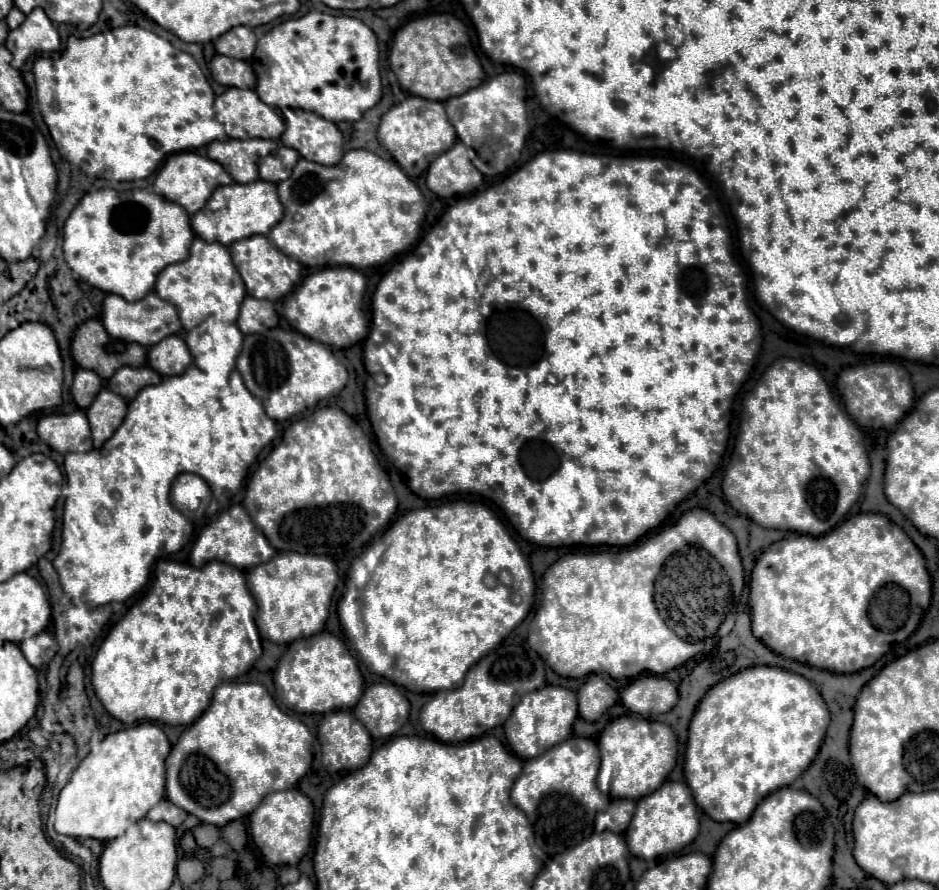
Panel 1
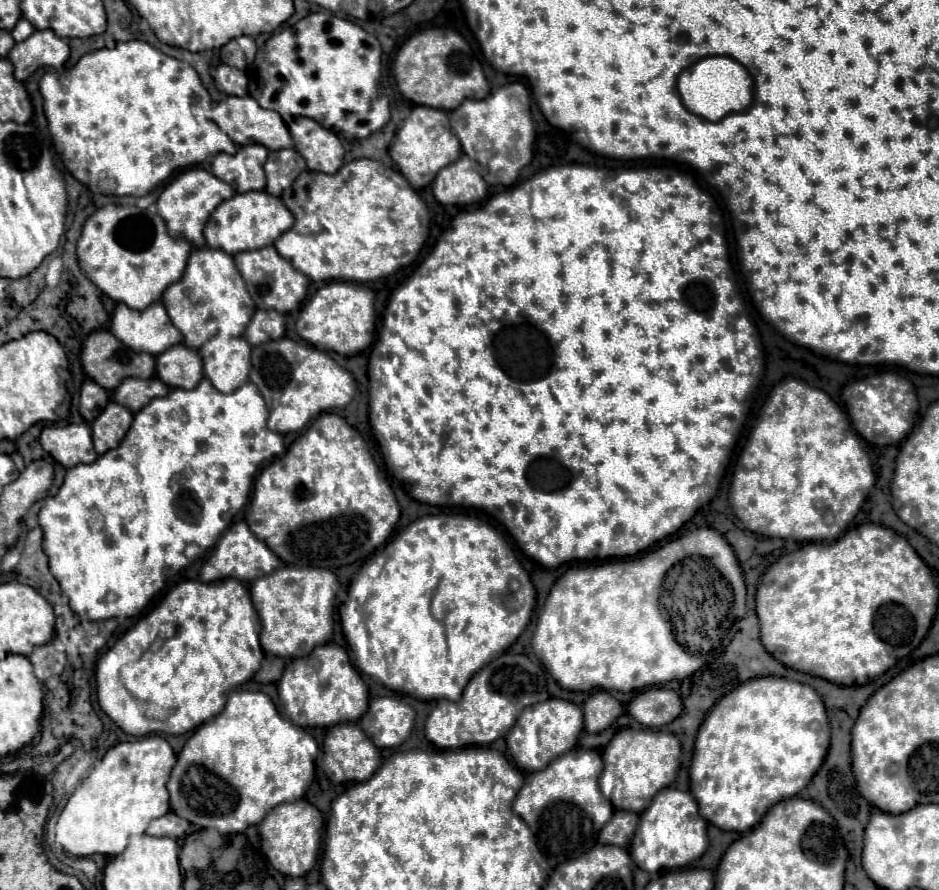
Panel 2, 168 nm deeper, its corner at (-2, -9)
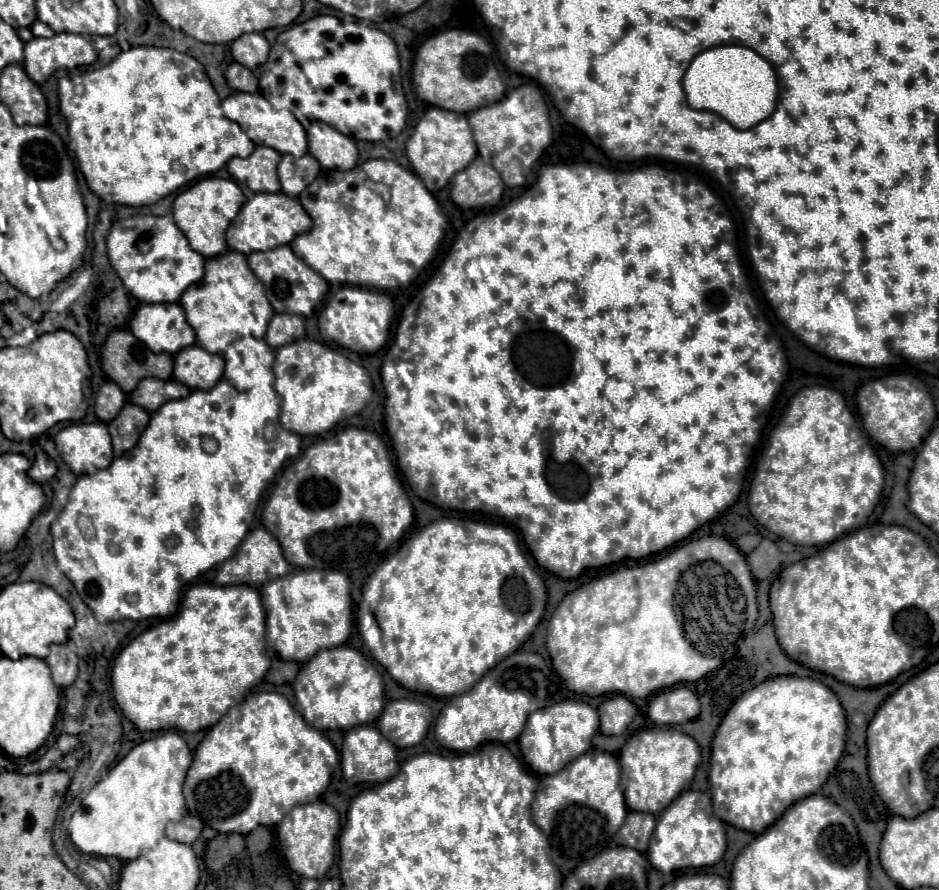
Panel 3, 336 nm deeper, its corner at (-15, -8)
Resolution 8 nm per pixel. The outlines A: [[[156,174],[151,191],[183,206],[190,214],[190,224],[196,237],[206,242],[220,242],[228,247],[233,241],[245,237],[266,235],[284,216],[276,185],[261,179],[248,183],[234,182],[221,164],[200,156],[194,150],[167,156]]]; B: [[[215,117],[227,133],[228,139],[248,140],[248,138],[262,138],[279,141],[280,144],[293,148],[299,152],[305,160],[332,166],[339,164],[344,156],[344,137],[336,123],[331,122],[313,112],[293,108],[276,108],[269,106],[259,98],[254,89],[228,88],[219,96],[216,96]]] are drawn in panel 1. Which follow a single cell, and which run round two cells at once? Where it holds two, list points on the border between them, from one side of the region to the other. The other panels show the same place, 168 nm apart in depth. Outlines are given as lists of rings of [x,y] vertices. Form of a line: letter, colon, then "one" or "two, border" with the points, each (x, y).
A: two, border (233, 182), (219, 185), (206, 199), (204, 206), (190, 217)
B: two, border (277, 110), (284, 124), (279, 140)

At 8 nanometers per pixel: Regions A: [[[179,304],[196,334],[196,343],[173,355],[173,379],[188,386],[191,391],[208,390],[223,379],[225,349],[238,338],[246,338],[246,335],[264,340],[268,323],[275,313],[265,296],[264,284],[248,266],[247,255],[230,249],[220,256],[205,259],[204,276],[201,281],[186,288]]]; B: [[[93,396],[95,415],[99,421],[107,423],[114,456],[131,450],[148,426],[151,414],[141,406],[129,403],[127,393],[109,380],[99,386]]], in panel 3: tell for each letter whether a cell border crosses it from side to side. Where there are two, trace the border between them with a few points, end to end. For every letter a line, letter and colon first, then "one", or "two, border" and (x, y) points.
A: two, border (195, 345), (200, 345), (205, 350), (222, 355)
B: two, border (127, 401), (115, 417), (106, 422)

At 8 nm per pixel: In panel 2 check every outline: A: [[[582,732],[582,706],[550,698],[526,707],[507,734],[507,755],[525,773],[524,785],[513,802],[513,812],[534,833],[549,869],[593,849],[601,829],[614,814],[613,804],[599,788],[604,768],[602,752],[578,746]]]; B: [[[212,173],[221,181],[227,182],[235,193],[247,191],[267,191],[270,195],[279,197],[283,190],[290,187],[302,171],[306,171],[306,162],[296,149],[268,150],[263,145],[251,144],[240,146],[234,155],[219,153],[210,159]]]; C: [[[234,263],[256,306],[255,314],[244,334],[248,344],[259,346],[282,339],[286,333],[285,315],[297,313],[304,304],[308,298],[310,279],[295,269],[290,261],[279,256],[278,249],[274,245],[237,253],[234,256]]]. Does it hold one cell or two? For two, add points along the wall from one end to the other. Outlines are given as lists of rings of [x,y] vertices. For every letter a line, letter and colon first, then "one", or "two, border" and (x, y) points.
A: two, border (577, 746), (556, 756), (542, 768), (525, 774)
B: two, border (270, 150), (263, 165), (264, 189)
C: two, border (256, 310), (274, 309), (284, 315)

